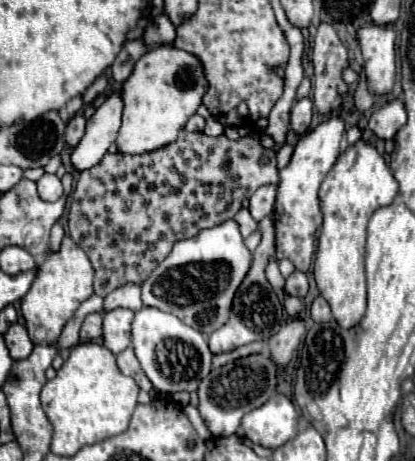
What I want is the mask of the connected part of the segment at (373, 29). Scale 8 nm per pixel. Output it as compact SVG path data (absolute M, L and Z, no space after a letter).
M369 22L357 30L365 58L367 84L375 94L387 94L395 80L395 26Z

